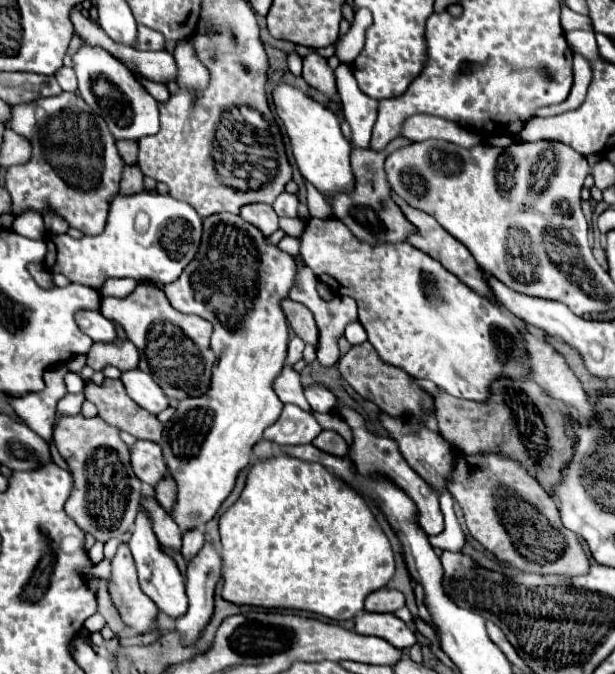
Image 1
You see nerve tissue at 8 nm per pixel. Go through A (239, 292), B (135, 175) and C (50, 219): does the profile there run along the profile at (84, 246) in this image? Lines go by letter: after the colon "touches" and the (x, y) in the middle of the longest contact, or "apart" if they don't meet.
A: touches (193, 258)
B: touches (131, 193)
C: touches (56, 232)

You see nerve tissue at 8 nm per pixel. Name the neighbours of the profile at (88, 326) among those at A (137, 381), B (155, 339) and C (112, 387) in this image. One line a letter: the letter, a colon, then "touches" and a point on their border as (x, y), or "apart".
A: apart
B: touches (105, 316)
C: apart

